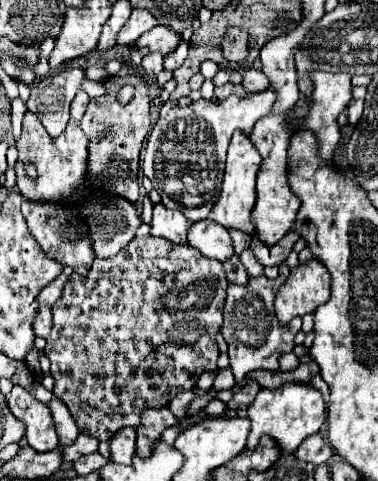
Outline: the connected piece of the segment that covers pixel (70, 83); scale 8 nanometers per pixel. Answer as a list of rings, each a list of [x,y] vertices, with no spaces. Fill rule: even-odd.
[[[62,69],[58,75],[40,79],[30,87],[32,95],[28,101],[28,111],[38,115],[52,137],[58,137],[66,129],[70,101],[80,87],[84,87],[86,93],[96,93],[94,97],[102,97],[106,93],[102,83],[88,81],[80,69]]]

